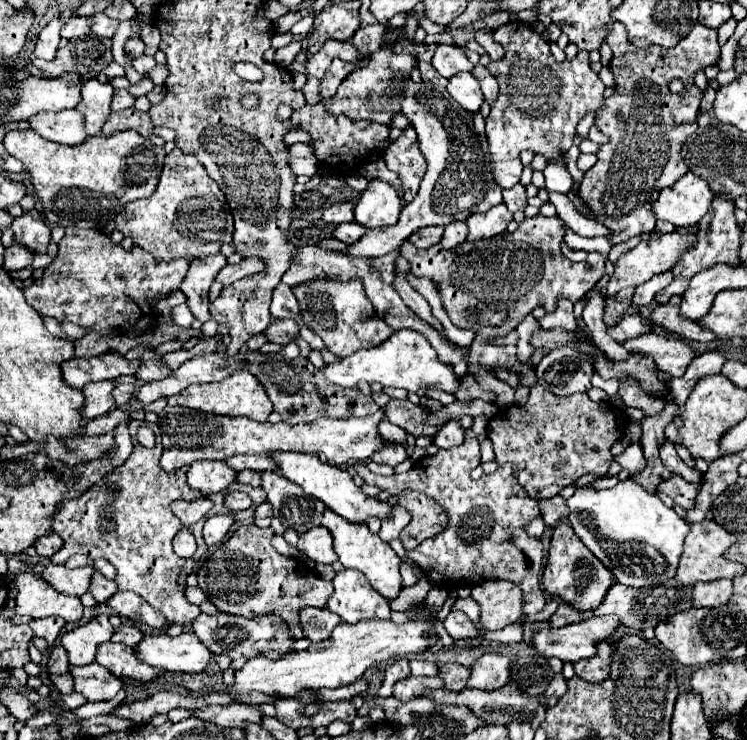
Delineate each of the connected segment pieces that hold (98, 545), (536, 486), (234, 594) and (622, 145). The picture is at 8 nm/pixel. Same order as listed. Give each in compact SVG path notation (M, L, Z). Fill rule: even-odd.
M129 421L129 435L135 445L131 457L81 497L61 503L53 517L53 531L63 537L65 545L51 557L51 563L61 565L75 553L83 553L89 559L105 557L117 569L115 583L119 585L119 591L141 595L149 605L163 611L169 623L185 625L199 615L199 607L185 599L187 577L193 573L197 557L181 559L175 555L171 541L183 529L183 523L173 515L169 505L175 499L199 499L201 491L187 487L183 469L167 473L159 467L163 447L157 423ZM141 425L155 431L157 445L153 449L145 449L137 441L135 433Z
M537 383L525 407L501 409L487 425L497 463L513 463L519 485L533 499L551 499L583 475L605 477L613 461L611 447L623 437L627 417L611 403L595 403L587 393L557 397ZM623 415L623 427L621 427Z
M255 525L239 527L231 539L215 549L199 567L197 579L199 587L205 591L207 599L221 611L241 617L257 615L279 615L295 639L303 639L303 629L299 623L299 611L305 607L323 609L331 597L331 581L321 579L317 573L301 573L299 563L293 557L277 553L271 545L273 529L259 529Z
M615 21L607 43L613 51L609 67L615 77L615 91L595 113L595 125L609 141L599 147L599 159L585 173L577 197L589 207L593 219L611 231L609 243L617 245L655 229L653 203L659 191L689 171L681 157L681 147L699 129L697 115L703 97L703 91L693 85L693 75L707 65L715 65L721 47L717 43L717 31L701 23L677 47L637 49L627 39L627 29ZM673 79L683 81L683 93L671 93L669 83Z

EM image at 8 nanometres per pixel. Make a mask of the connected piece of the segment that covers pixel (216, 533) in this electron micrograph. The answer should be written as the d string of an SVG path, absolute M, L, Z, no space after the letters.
M215 515L215 517L209 517L205 521L205 527L203 527L203 539L205 543L211 547L211 545L217 545L225 539L229 527L233 525L233 517L231 515Z

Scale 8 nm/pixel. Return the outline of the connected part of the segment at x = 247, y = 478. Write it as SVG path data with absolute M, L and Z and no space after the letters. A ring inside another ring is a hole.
M239 471L237 481L245 483L245 485L251 485L251 487L259 487L261 485L261 473L257 473L257 471Z

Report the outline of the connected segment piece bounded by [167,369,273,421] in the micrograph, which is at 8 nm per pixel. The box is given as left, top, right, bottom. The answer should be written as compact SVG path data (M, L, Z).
M237 369L231 377L223 379L221 383L187 387L183 393L169 397L167 401L169 401L169 405L181 405L181 407L189 407L189 409L205 411L205 413L215 413L215 415L249 417L253 421L267 421L267 417L273 411L273 403L269 401L267 393L263 391L263 385L259 383L259 379L255 379L255 375L251 375L249 371L243 371L243 369Z

